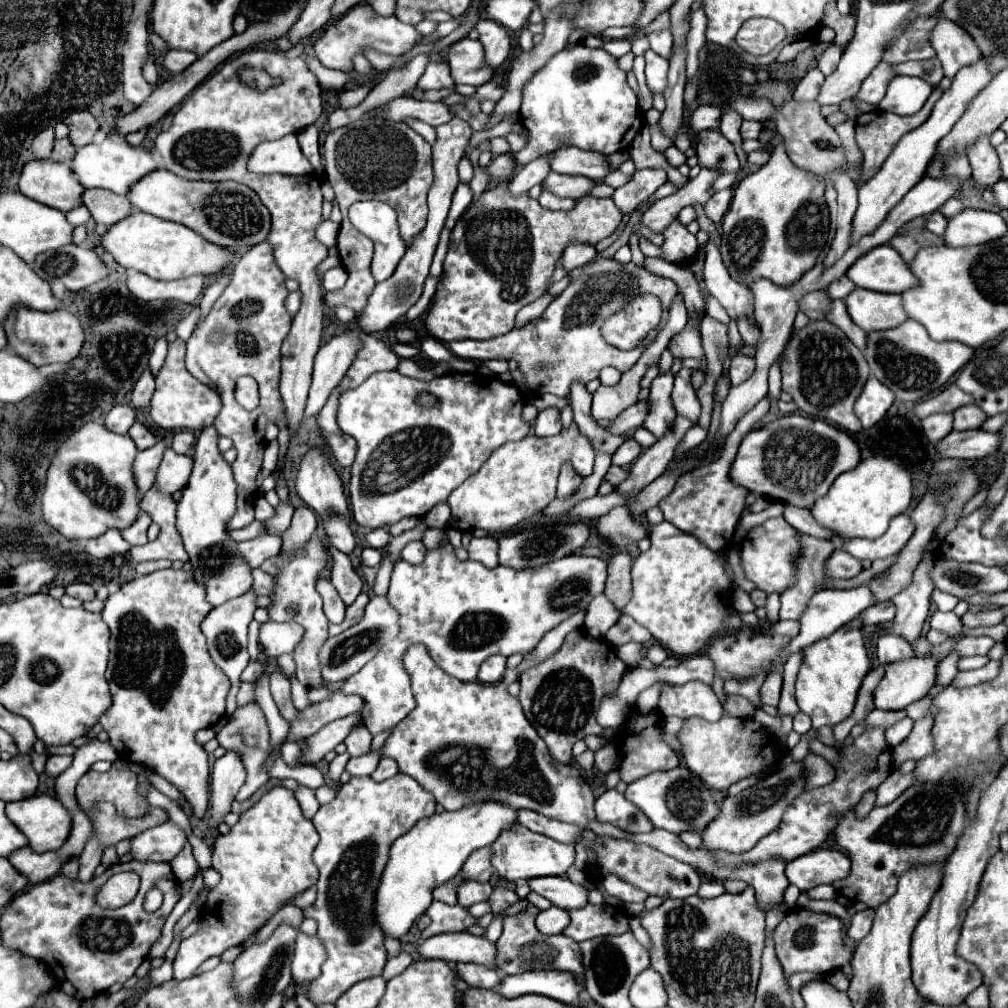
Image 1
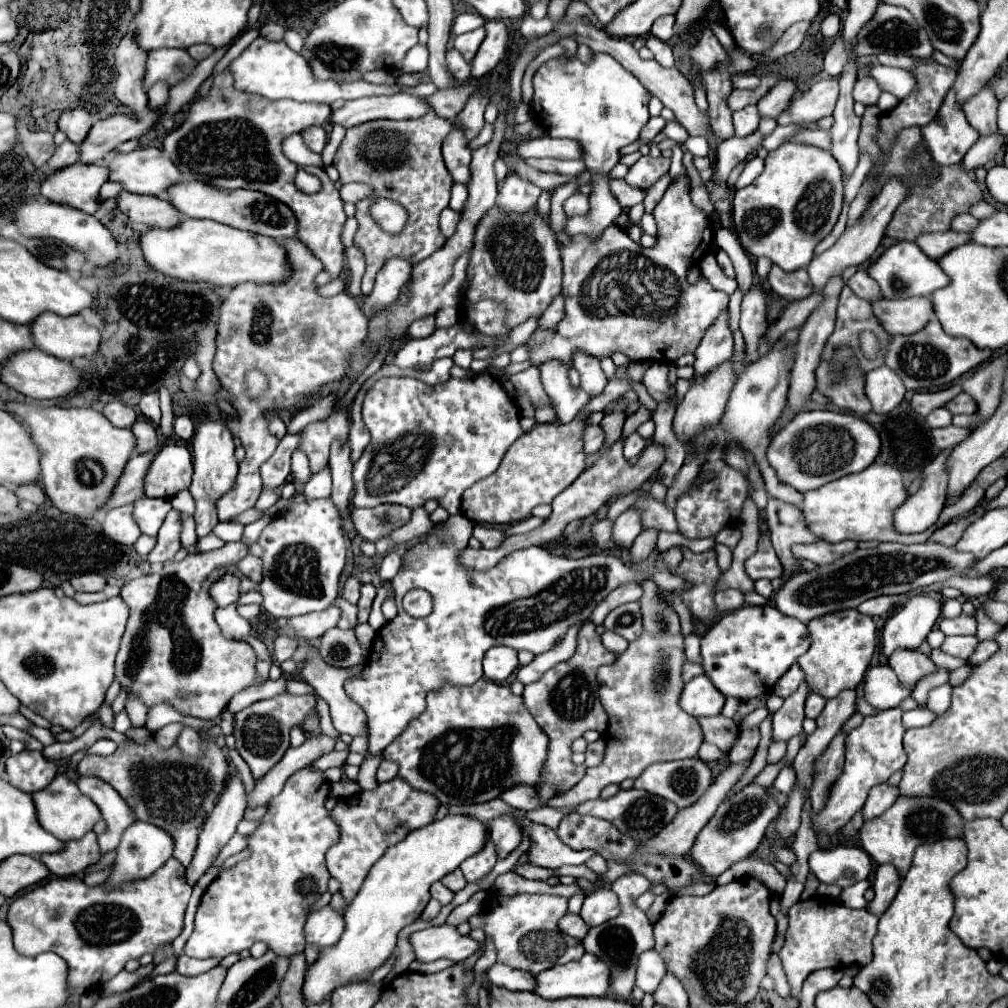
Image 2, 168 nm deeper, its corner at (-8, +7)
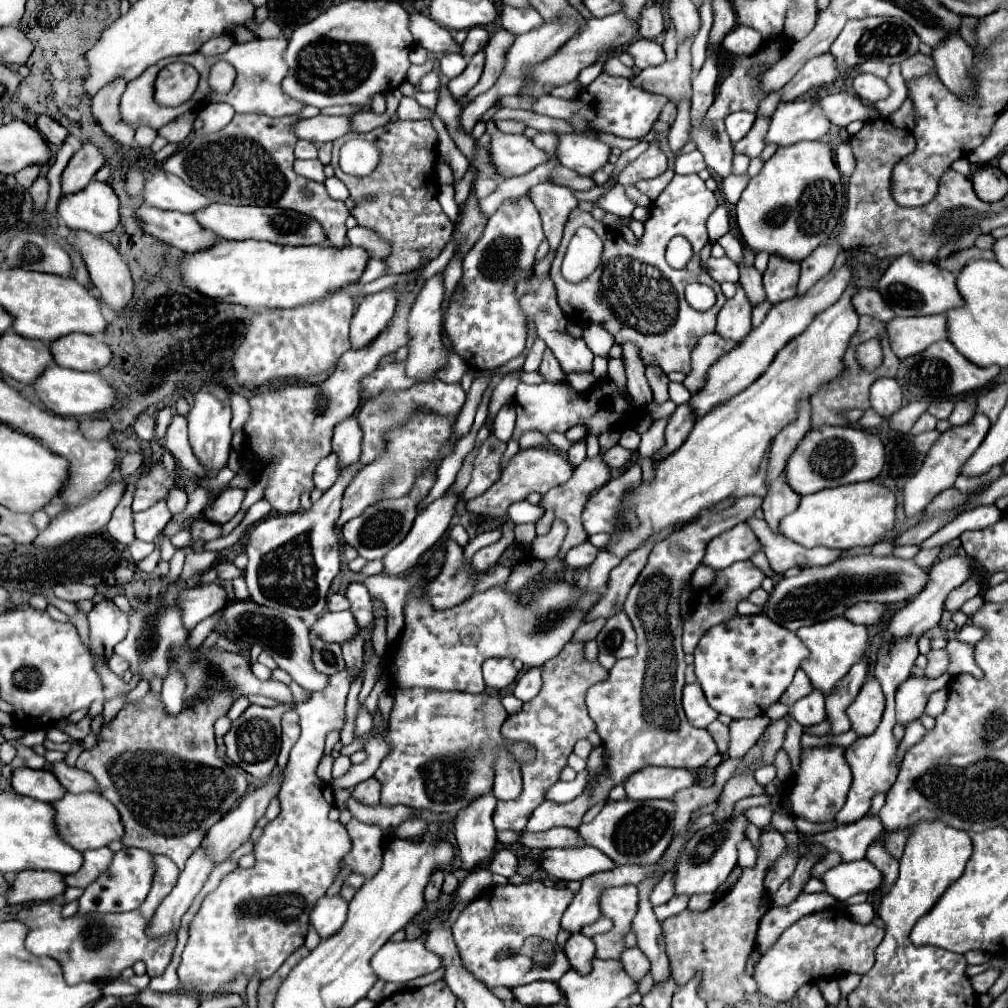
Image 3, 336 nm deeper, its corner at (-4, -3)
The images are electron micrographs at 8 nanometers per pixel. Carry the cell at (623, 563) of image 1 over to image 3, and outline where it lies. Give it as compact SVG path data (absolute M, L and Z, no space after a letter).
M592 620L592 622L584 622L582 626L576 628L572 640L582 640L582 642L588 642L588 640L594 640L596 634L600 632L600 628L604 626L606 620Z

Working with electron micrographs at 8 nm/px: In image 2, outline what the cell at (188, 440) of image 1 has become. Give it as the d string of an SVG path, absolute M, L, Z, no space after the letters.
M178 416L174 420L174 434L180 440L188 442L192 438L192 434L194 434L194 422L192 422L192 418L190 416Z

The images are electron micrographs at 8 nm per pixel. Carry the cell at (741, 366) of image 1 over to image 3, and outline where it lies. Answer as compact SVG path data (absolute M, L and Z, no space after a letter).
M740 262L738 268L740 268L740 284L744 286L752 306L762 302L766 298L766 292L762 286L762 274L754 266L746 266L744 262Z

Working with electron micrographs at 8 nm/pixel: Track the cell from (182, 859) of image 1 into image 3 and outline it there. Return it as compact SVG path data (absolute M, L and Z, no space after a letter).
M230 688L212 690L208 696L194 700L180 714L172 716L166 712L162 698L150 690L140 702L124 706L108 722L108 726L102 726L96 746L78 756L76 766L90 772L98 782L100 794L118 808L126 828L122 838L124 846L142 848L152 854L164 854L172 858L180 870L184 870L186 860L200 846L210 826L214 826L238 804L240 798L244 798L248 790L244 770L236 770L218 758L214 742L214 722L220 716L226 716L234 700L236 694Z

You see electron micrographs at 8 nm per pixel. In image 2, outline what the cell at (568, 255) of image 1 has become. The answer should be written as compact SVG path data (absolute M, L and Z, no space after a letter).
M592 52L592 60L586 64L576 54L552 58L542 64L534 74L532 116L552 138L572 138L584 148L584 164L596 176L592 178L594 190L590 194L590 210L584 216L568 218L564 231L571 235L582 234L596 240L600 232L616 224L622 208L608 190L606 174L618 164L620 148L640 138L640 130L648 122L650 92L624 70L612 56Z

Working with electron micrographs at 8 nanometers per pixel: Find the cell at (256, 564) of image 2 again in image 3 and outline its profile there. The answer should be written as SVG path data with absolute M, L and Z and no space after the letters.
M220 562L214 566L216 572L218 572L218 578L220 580L234 580L236 576L242 576L242 570L238 570L234 564L230 562Z

